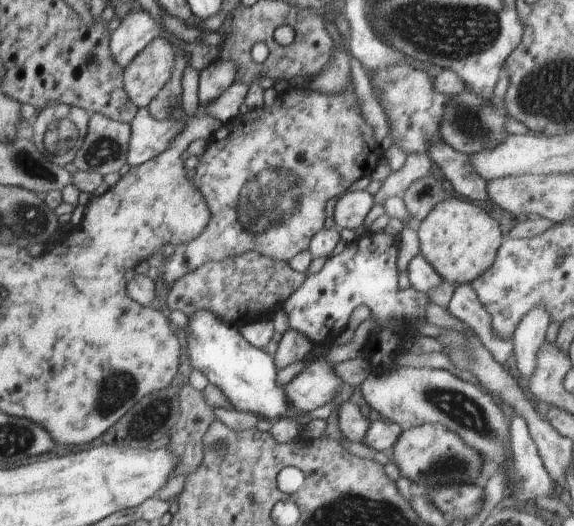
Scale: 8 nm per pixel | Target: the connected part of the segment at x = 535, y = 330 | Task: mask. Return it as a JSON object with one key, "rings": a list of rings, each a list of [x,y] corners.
{"rings":[[[533,307],[513,333],[513,356],[518,371],[531,379],[537,365],[537,351],[543,345],[549,327],[549,313],[543,307]]]}

